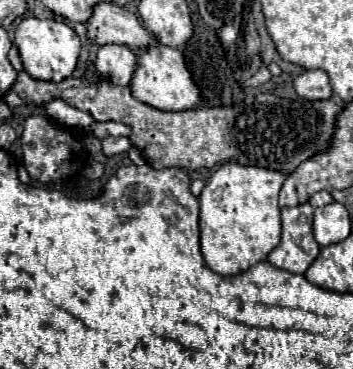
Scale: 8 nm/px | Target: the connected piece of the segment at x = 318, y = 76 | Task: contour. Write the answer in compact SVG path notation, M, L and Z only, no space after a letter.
M303 71L301 75L295 77L293 87L299 97L309 99L309 101L319 101L319 99L329 99L333 95L329 77L325 71Z

